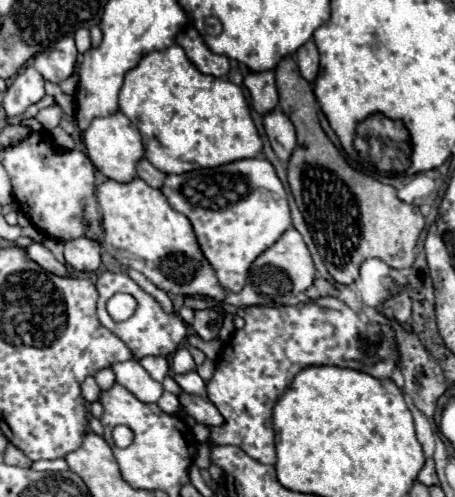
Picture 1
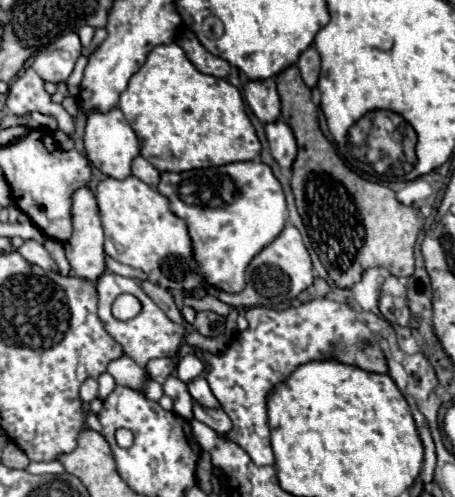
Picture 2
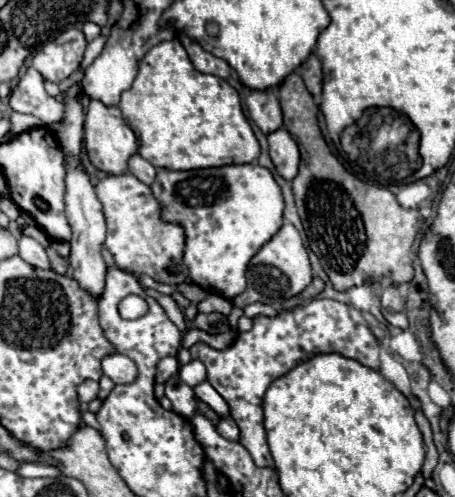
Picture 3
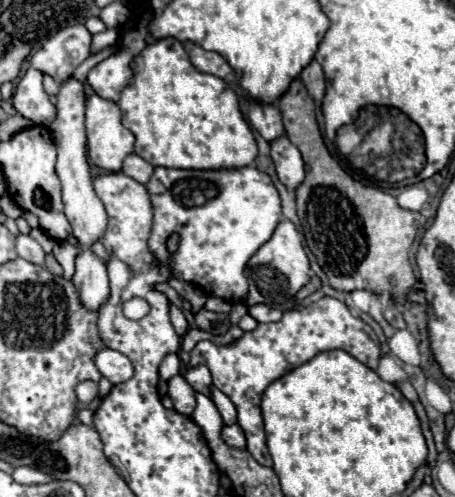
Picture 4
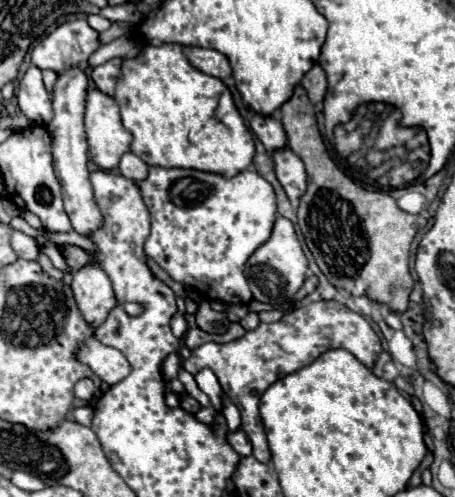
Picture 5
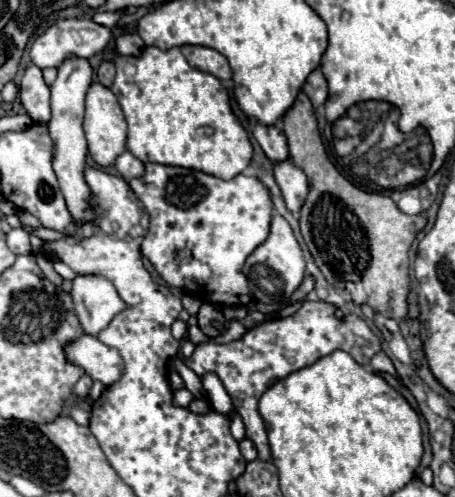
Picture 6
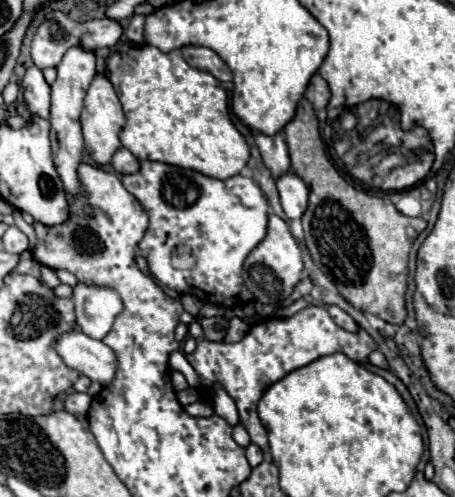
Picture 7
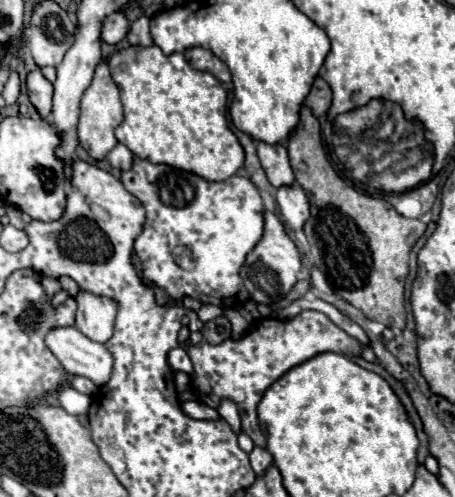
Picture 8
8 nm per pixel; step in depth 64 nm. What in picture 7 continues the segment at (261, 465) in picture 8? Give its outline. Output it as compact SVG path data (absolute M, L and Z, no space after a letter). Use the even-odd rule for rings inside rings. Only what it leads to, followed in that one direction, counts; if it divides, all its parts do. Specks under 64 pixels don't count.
M250 444L250 446L246 448L246 458L248 458L250 466L256 468L256 464L262 464L262 462L264 462L264 452L262 452L256 444Z

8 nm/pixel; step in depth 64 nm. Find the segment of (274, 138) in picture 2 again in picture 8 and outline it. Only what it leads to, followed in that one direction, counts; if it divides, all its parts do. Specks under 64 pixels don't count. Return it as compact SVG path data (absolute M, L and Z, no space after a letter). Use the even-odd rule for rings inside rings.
M294 184L290 188L280 188L276 194L276 202L278 202L282 218L286 220L290 230L294 230L294 232L304 230L304 224L310 216L308 198L306 198L304 190L298 184Z

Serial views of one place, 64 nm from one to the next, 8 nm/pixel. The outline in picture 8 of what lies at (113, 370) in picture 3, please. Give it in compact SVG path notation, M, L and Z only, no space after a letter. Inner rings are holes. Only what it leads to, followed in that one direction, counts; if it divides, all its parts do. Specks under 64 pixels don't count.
M52 328L46 346L70 376L86 376L98 386L110 380L112 354L104 344L88 340L78 328Z

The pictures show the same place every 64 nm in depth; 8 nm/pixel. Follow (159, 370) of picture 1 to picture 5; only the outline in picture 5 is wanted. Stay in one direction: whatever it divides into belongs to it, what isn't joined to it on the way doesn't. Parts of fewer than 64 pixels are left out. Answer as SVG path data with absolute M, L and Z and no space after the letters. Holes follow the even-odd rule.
M170 354L170 356L164 360L164 378L166 378L166 380L176 378L178 368L180 368L180 358L178 358L178 354Z

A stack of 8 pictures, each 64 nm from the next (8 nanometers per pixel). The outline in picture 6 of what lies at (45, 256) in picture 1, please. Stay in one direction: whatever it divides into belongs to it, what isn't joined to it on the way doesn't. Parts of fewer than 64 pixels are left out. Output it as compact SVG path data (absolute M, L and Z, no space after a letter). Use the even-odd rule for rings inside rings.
M12 228L12 230L6 234L6 242L8 242L8 248L10 248L14 254L28 254L28 252L32 252L32 250L30 250L30 236L28 236L28 232L24 232L22 228Z

